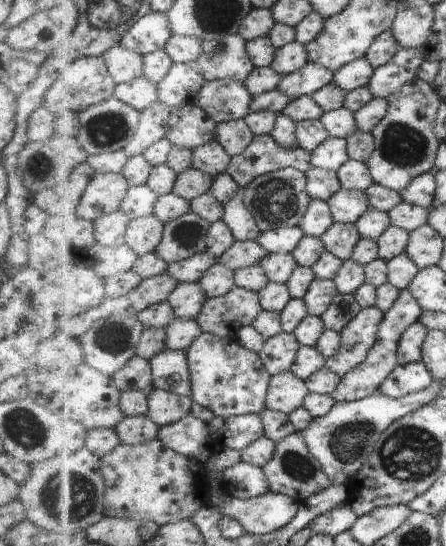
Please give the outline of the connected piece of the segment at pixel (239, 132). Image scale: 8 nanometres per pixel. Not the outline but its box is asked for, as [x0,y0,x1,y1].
[217,118,256,158]

